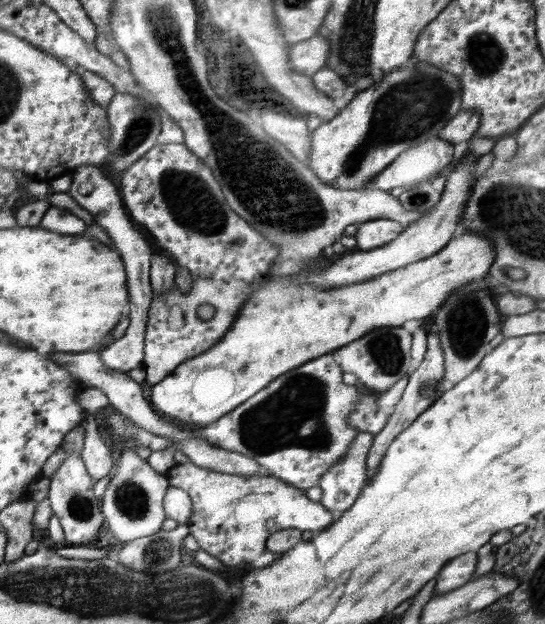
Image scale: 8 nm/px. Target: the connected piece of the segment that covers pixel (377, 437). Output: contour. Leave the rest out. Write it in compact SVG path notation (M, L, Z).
M431 330L428 333L427 339L427 353L423 358L423 361L413 367L413 371L410 377L407 379L408 383L406 389L401 396L401 399L395 404L393 415L389 417L389 421L385 424L385 427L376 433L373 438L373 444L371 444L371 450L367 454L367 475L368 483L370 479L378 472L379 465L381 465L383 457L386 455L387 449L391 443L398 436L398 433L405 431L411 422L414 422L423 410L431 407L433 402L440 397L443 390L439 387L439 383L443 380L445 374L443 349L439 345L439 337L437 337L437 331Z

